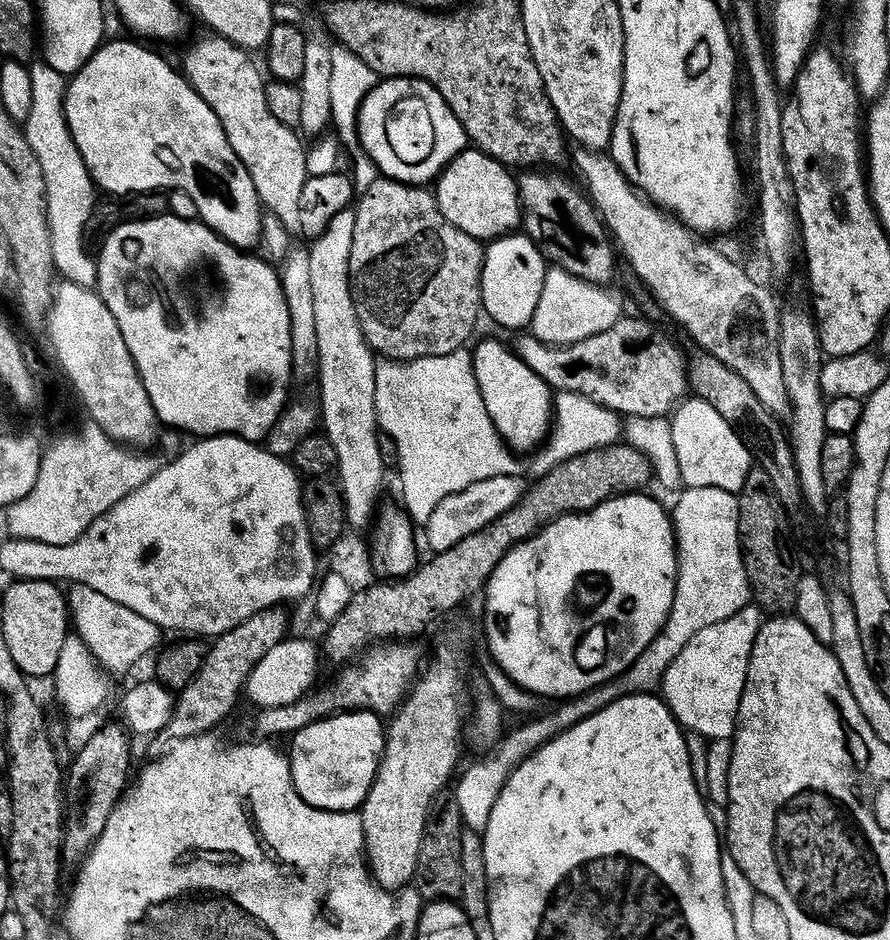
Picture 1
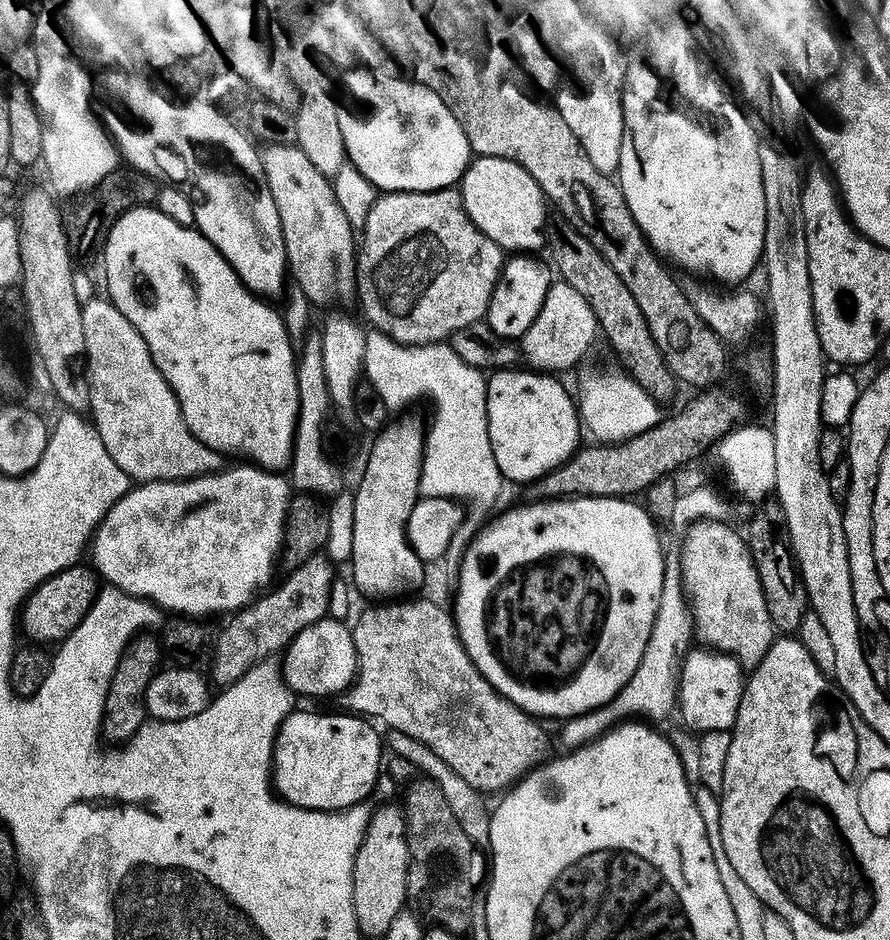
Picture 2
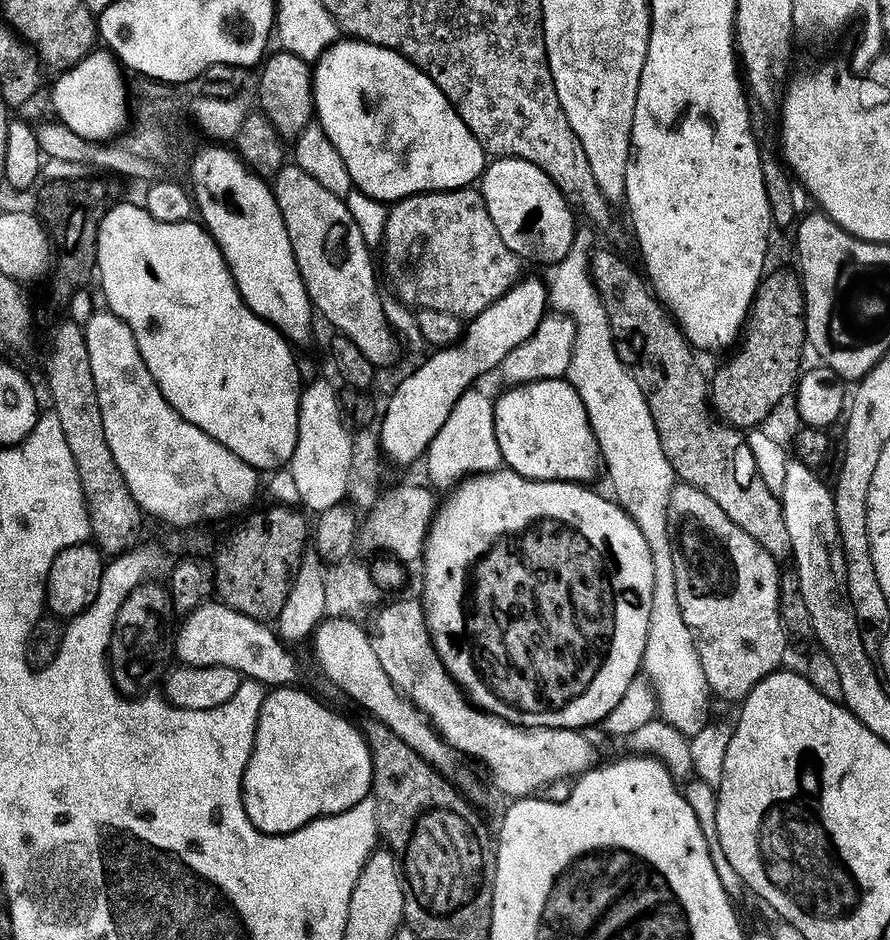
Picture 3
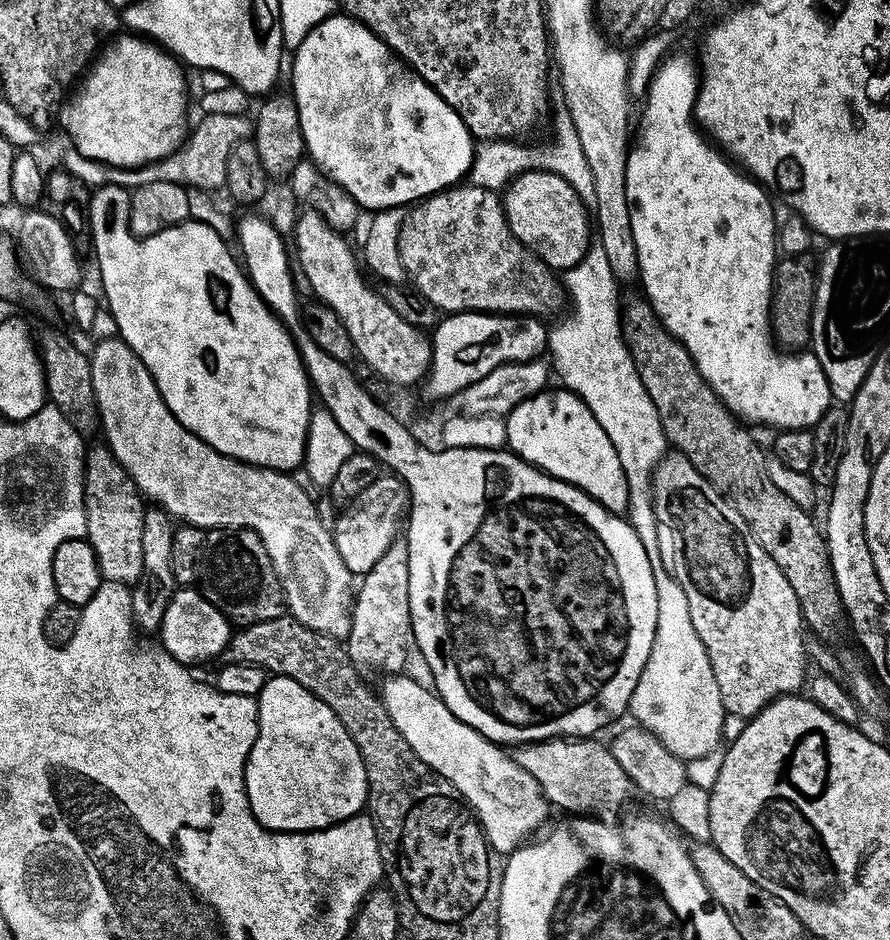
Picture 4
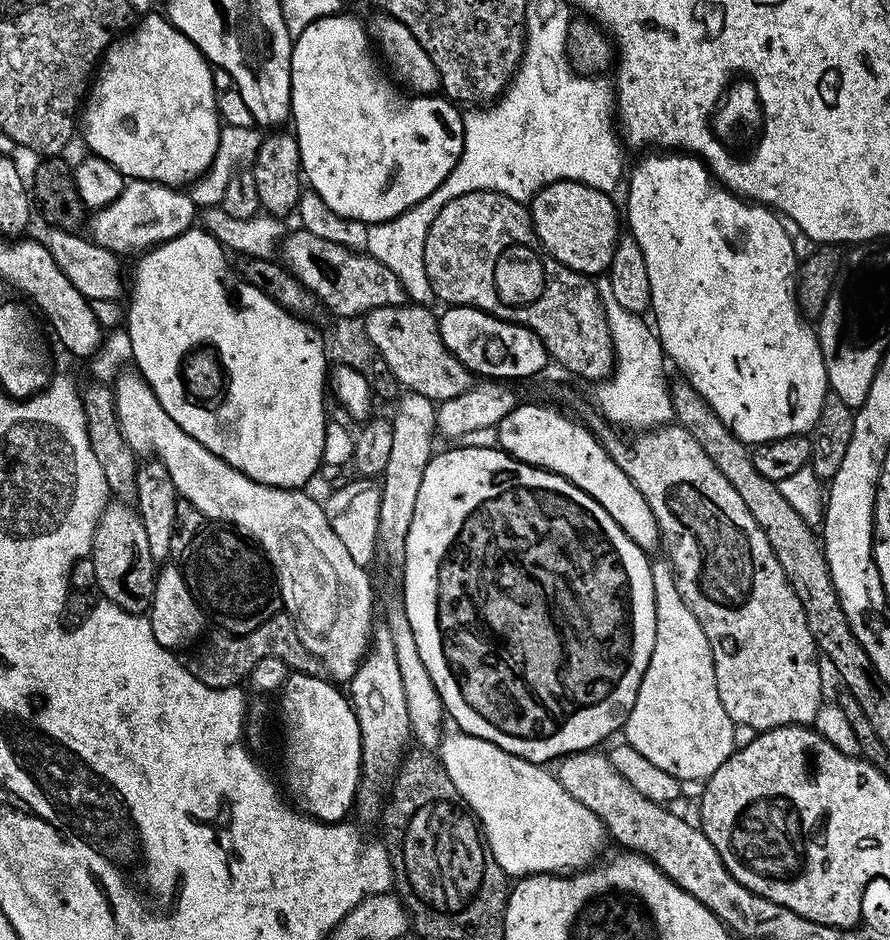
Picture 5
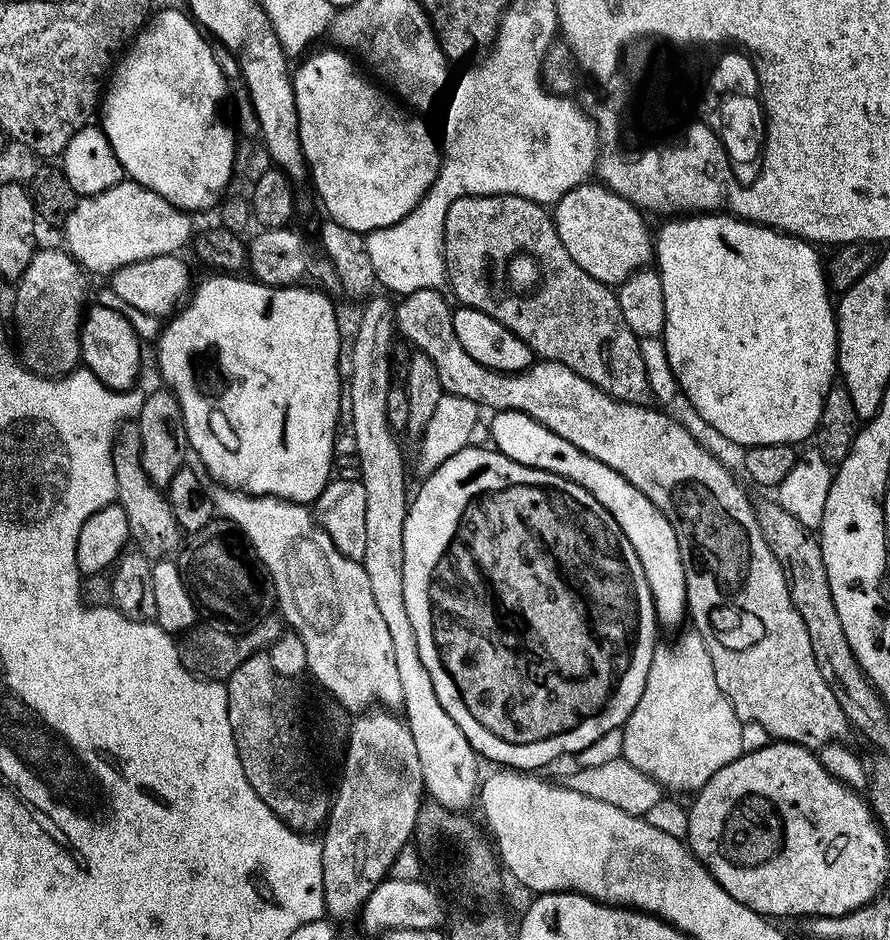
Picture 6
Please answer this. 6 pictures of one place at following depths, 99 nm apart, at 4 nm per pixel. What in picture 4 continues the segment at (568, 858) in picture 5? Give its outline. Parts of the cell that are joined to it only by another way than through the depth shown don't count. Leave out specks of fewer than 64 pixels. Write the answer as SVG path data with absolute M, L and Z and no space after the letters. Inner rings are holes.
M408 674L387 677L378 695L394 726L406 738L410 750L436 775L455 786L463 803L472 809L484 829L484 836L493 852L511 854L533 835L532 831L548 816L550 805L538 782L522 766L508 756L503 747L492 743L478 730L466 726L449 710L436 693L422 690Z

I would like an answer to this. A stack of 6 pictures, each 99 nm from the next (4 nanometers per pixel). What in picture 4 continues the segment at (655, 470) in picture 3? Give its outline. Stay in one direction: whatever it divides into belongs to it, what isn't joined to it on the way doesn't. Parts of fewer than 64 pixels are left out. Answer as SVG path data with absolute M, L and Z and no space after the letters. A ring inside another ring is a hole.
M561 114L556 120L556 141L553 144L540 144L537 148L527 148L524 142L512 140L490 140L481 143L475 149L472 157L472 170L470 180L475 187L504 190L511 185L517 176L524 172L543 170L556 172L585 202L592 200L594 194L594 182L590 174L590 166L586 162L586 154L582 154L582 142L578 142L578 130L574 128L574 122L567 114ZM599 242L589 247L582 262L578 262L563 273L562 288L566 293L566 300L572 303L572 309L569 310L565 320L551 325L547 346L550 356L552 352L550 364L555 375L556 372L560 375L560 380L564 383L561 385L567 391L580 396L582 402L586 402L594 418L598 418L598 426L606 430L606 438L610 438L610 442L614 442L614 450L618 450L618 462L622 462L628 487L626 519L638 534L646 550L646 558L650 558L650 566L654 570L654 586L658 590L658 622L654 630L654 646L650 646L650 658L646 658L646 666L638 678L638 686L634 686L630 716L633 716L631 719L637 725L656 736L658 742L670 754L685 762L698 759L699 756L711 753L716 748L715 744L720 740L720 731L724 728L726 713L722 694L718 694L718 682L714 682L714 666L710 666L710 654L706 654L706 646L702 646L702 638L698 638L698 630L694 630L694 622L690 622L686 594L682 594L682 586L678 586L678 582L664 565L662 550L658 550L658 524L656 511L652 505L652 472L666 455L666 441L662 422L658 418L658 410L646 386L642 386L642 378L632 361L631 347L624 340L622 300L616 297L618 281L614 278L614 270L610 270L606 250L602 250Z

